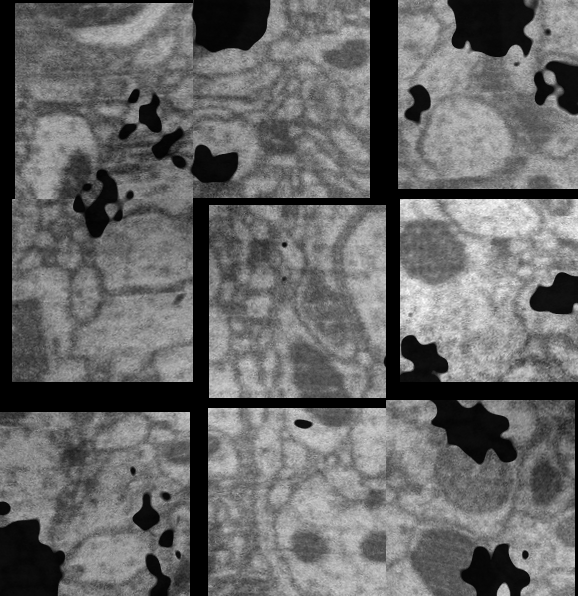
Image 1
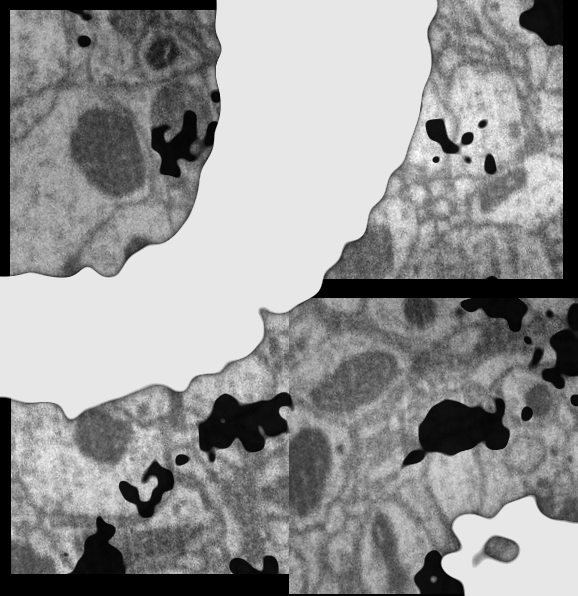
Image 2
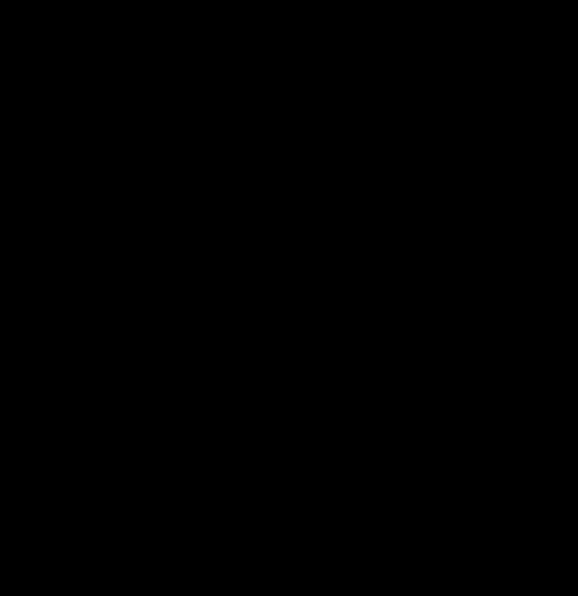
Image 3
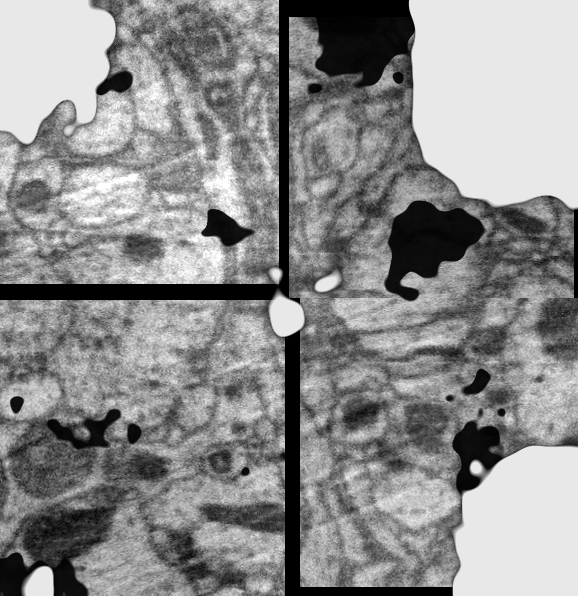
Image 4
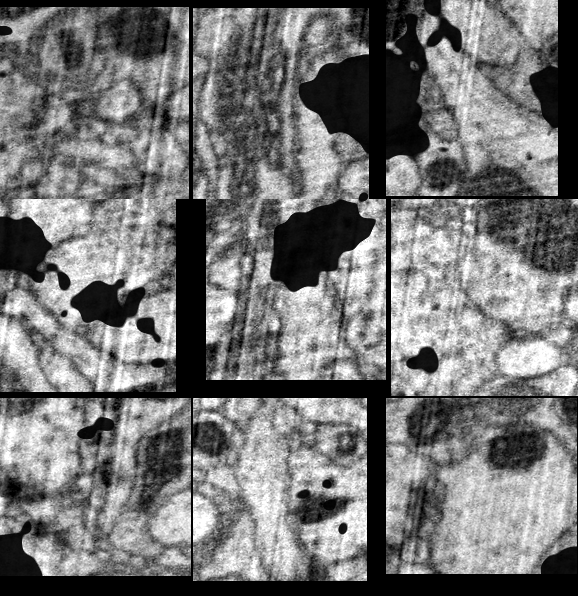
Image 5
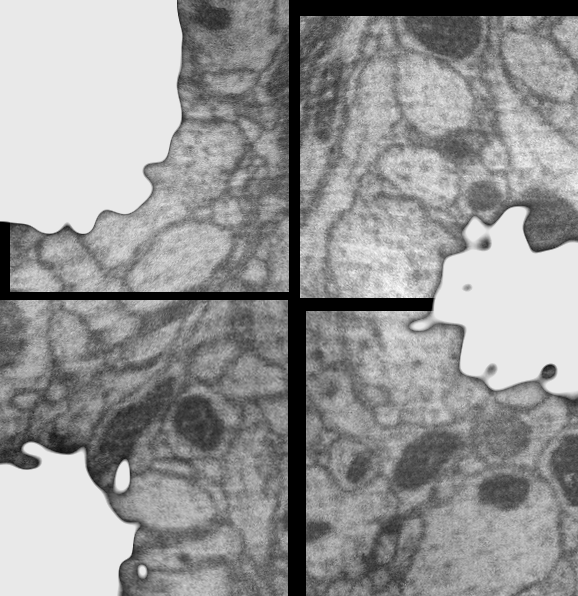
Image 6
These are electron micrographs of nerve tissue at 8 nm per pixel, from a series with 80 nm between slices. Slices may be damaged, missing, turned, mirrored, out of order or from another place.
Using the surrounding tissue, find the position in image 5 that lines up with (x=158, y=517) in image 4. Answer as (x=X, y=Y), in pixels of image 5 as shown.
(x=432, y=470)

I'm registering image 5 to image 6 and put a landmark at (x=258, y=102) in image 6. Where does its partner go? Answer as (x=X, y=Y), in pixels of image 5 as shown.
(x=205, y=131)

